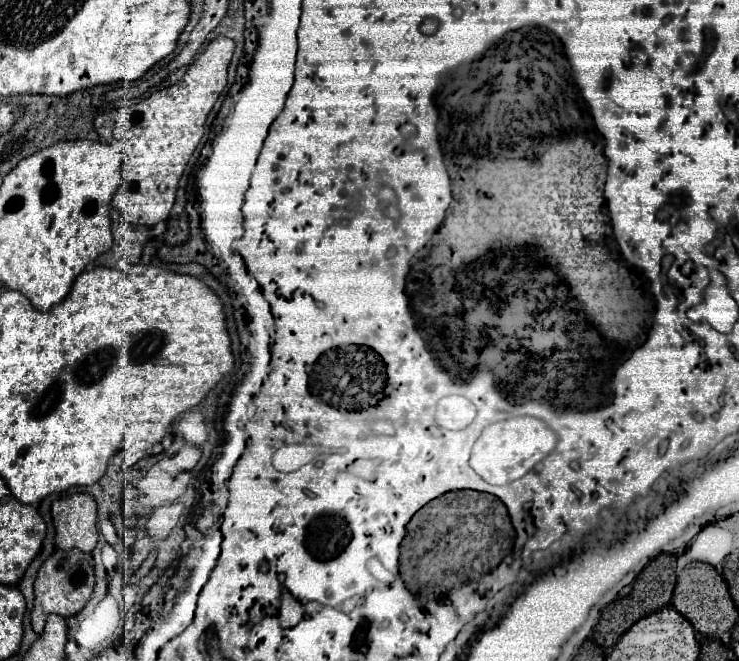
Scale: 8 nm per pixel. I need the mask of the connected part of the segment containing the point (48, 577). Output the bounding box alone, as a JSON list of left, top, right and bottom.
[31,551,95,635]

